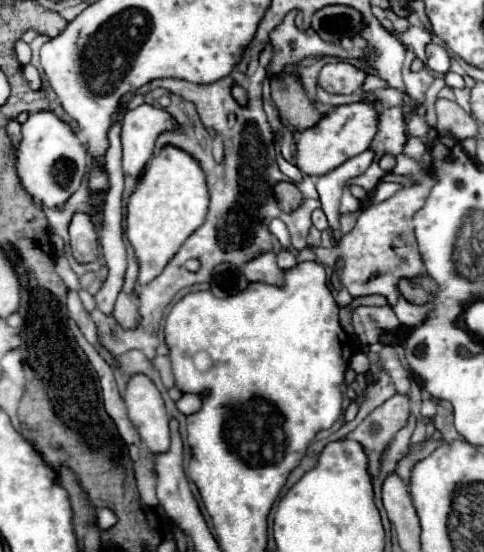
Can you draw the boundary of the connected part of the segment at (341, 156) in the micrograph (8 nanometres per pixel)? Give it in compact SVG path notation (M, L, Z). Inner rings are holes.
M370 98L332 108L330 112L324 114L324 118L316 126L312 126L300 134L300 140L296 146L296 166L304 174L310 174L310 176L328 174L330 170L338 168L348 158L370 148L370 144L378 132L378 122L380 122L378 102L370 100Z

